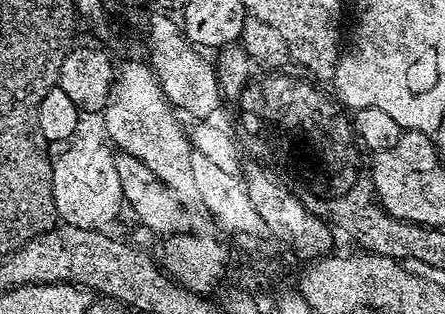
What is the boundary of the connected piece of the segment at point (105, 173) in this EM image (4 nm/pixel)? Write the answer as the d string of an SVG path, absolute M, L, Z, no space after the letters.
M73 140L60 157L53 160L51 194L57 218L65 225L83 229L107 228L125 206L121 179L118 176L116 157L111 148L90 141Z

